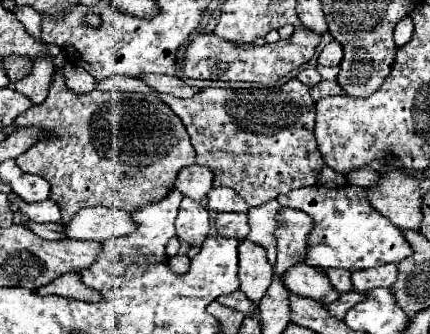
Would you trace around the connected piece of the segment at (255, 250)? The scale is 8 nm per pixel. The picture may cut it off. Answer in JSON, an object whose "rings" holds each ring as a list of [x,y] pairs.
{"rings":[[[243,240],[239,244],[239,282],[241,292],[247,294],[253,304],[259,304],[273,280],[273,266],[267,262],[267,254],[261,246]]]}

